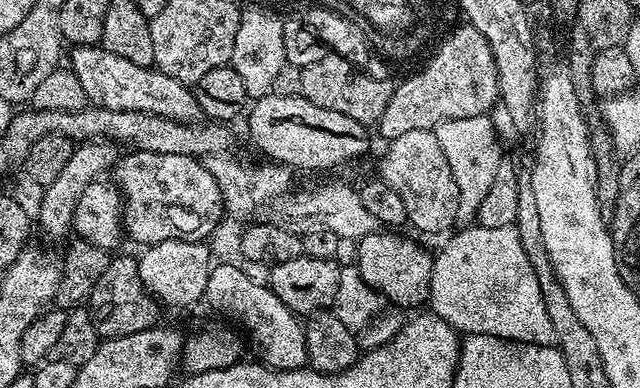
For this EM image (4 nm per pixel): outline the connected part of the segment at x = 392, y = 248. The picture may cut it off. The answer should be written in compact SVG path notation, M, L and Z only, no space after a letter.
M380 229L368 236L368 259L372 267L360 267L360 273L385 298L397 308L416 307L429 298L431 289L431 275L434 268L432 255L424 247L419 247L412 239L403 239L400 233L393 233L388 229Z

